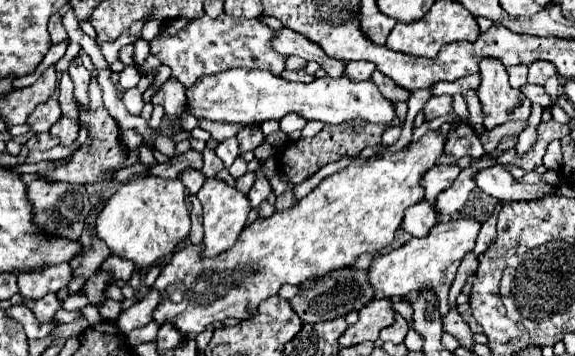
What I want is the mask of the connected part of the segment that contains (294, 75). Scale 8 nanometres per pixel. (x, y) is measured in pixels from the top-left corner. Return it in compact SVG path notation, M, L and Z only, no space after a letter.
M285 70L281 74L281 76L290 82L301 82L301 83L310 83L313 80L316 79L316 77L308 74L305 72L305 70L299 70L299 71L290 71L290 70Z

